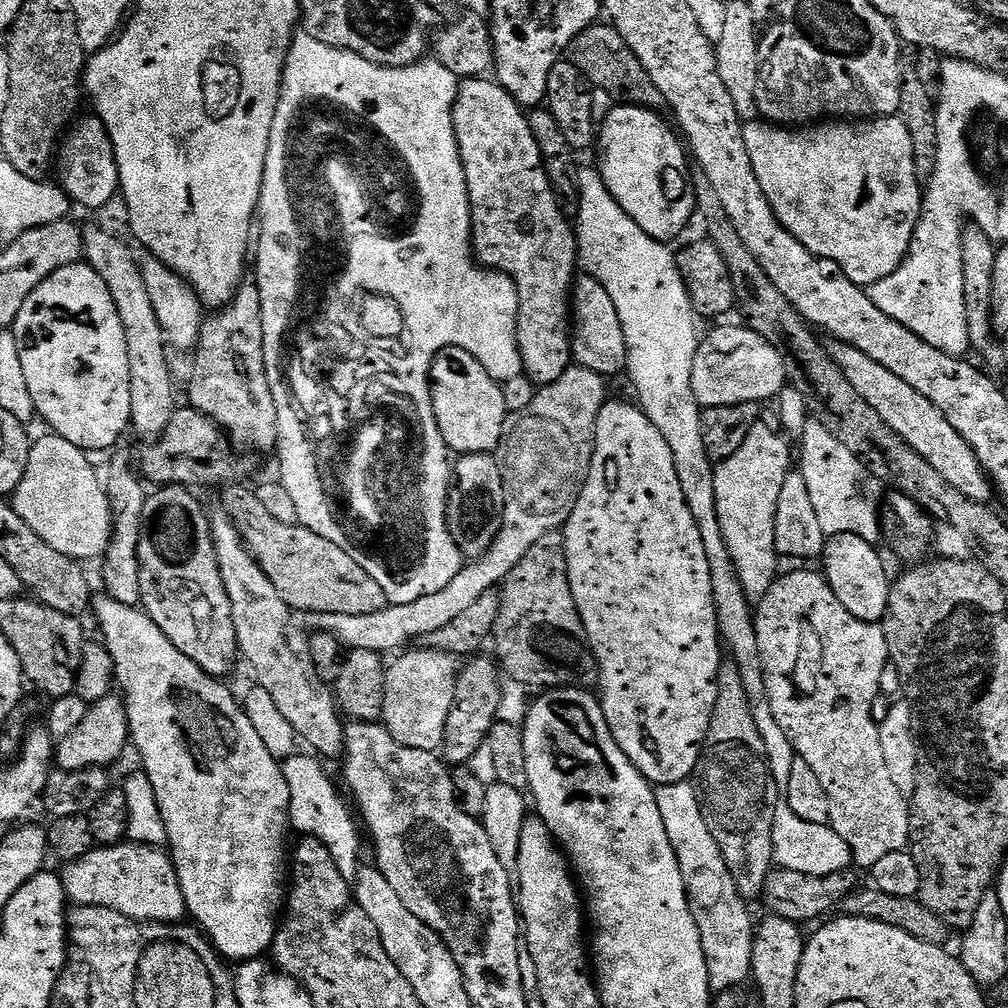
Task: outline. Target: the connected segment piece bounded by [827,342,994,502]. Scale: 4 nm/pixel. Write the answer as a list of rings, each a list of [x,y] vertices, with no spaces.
[[[832,342],[827,345],[827,350],[842,374],[846,374],[850,386],[854,386],[854,390],[858,390],[858,394],[862,394],[870,406],[874,406],[878,418],[882,418],[882,422],[886,422],[886,426],[890,426],[890,430],[901,436],[915,452],[922,454],[922,458],[926,458],[926,462],[930,462],[930,466],[934,466],[934,470],[938,470],[938,474],[942,474],[950,486],[962,490],[966,498],[991,501],[991,496],[994,496],[992,481],[984,473],[974,450],[966,438],[962,438],[962,434],[958,434],[958,430],[946,422],[942,410],[938,410],[930,398],[922,398],[914,386],[902,382],[898,374],[890,374],[886,366],[878,366],[874,358],[866,358],[866,354],[862,354],[862,350],[854,350],[854,346]]]

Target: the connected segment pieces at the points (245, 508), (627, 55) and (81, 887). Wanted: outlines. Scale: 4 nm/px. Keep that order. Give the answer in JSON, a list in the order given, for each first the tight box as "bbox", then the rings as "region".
[{"bbox":[223,482,387,615],"region":[[[240,482],[229,483],[223,492],[228,516],[235,522],[245,548],[292,611],[361,615],[387,607],[382,586],[334,542],[319,537],[309,528],[275,521],[258,502],[255,491],[251,487],[243,488]]]},{"bbox":[570,22,665,110],"region":[[[597,22],[582,30],[582,34],[576,36],[571,46],[570,59],[578,66],[578,70],[582,70],[593,88],[606,90],[621,105],[635,104],[638,108],[653,110],[665,107],[662,90],[654,86],[650,74],[646,74],[646,66],[638,62],[634,50],[626,46],[626,38],[622,38],[622,34],[618,34],[618,30],[613,28],[611,23]]]},{"bbox":[63,842,188,922],"region":[[[135,842],[97,846],[82,858],[65,863],[63,868],[64,895],[73,905],[93,904],[103,908],[113,908],[118,910],[118,914],[126,914],[131,920],[139,921],[180,922],[188,916],[186,898],[182,894],[182,886],[178,882],[176,867],[172,865],[171,855],[163,847]]]}]

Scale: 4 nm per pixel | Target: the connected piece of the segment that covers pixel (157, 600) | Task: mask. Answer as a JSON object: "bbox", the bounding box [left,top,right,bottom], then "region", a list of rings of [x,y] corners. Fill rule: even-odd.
{"bbox":[137,485,238,678],"region":[[[169,485],[161,487],[153,491],[144,507],[143,528],[141,530],[141,538],[137,546],[137,558],[140,560],[140,578],[141,578],[141,596],[140,604],[143,611],[147,612],[150,619],[156,623],[158,630],[162,630],[162,634],[166,634],[166,638],[170,638],[170,642],[174,642],[174,646],[178,646],[178,650],[182,650],[182,654],[186,654],[186,658],[190,658],[204,672],[210,673],[217,678],[224,678],[224,675],[232,668],[232,663],[238,660],[238,649],[236,646],[236,631],[234,630],[234,622],[232,621],[232,611],[230,610],[230,598],[226,594],[226,586],[222,586],[222,574],[218,570],[218,558],[214,550],[214,542],[212,541],[212,521],[209,513],[204,510],[201,504],[196,500],[193,491],[181,485]]]}

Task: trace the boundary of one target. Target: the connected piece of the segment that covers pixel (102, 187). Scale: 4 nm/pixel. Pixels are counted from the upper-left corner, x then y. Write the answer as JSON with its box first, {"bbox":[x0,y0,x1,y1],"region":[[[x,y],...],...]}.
{"bbox":[58,114,120,208],"region":[[[95,114],[81,115],[67,129],[58,148],[58,183],[73,205],[84,208],[104,208],[120,192],[120,171],[114,158],[114,142]]]}

